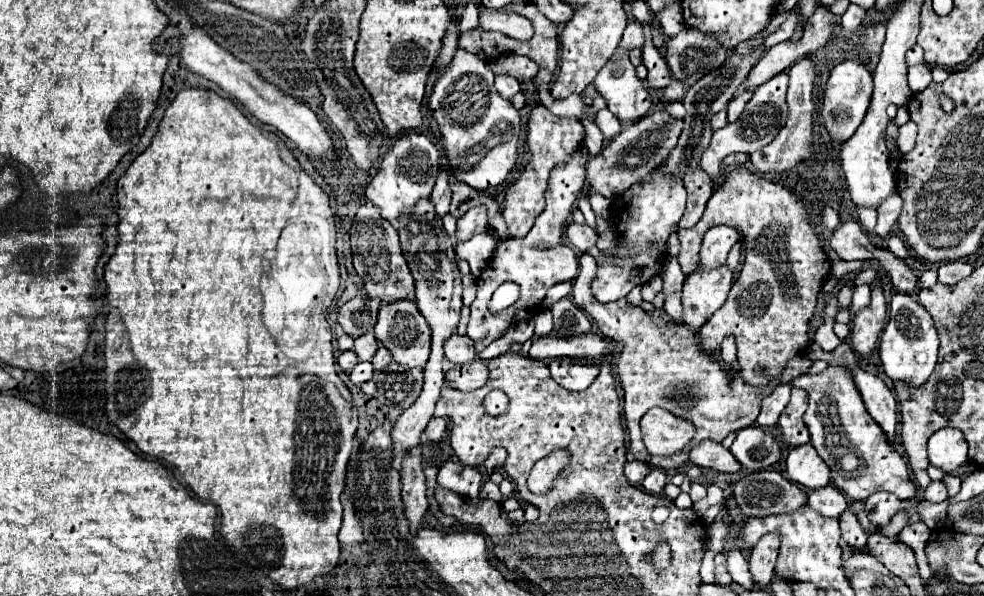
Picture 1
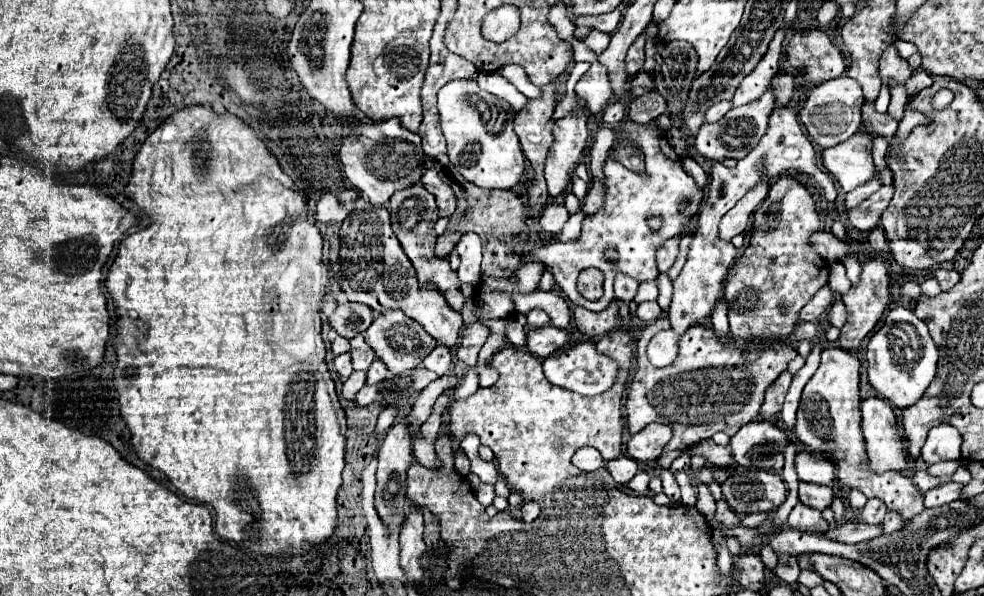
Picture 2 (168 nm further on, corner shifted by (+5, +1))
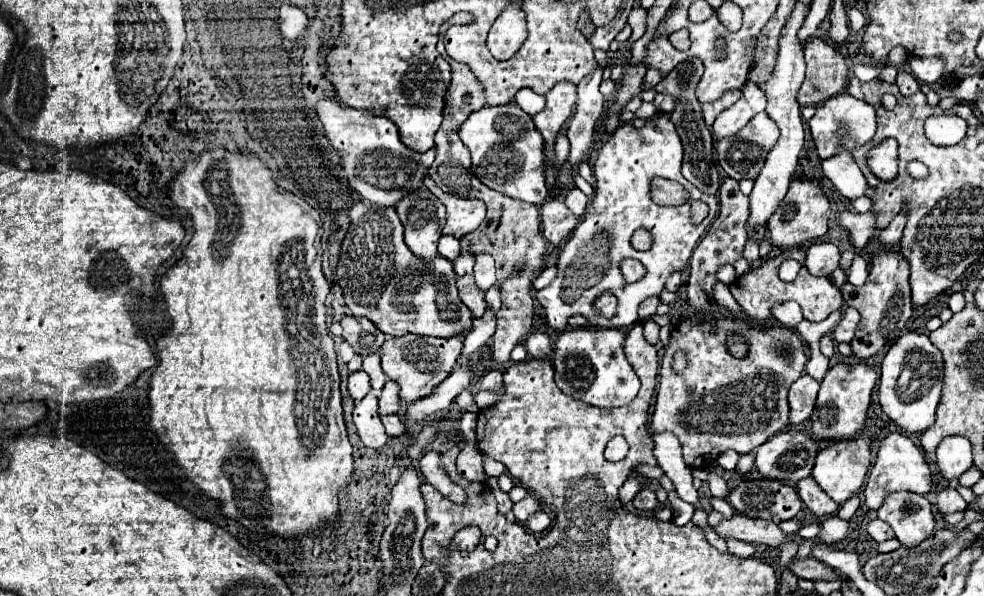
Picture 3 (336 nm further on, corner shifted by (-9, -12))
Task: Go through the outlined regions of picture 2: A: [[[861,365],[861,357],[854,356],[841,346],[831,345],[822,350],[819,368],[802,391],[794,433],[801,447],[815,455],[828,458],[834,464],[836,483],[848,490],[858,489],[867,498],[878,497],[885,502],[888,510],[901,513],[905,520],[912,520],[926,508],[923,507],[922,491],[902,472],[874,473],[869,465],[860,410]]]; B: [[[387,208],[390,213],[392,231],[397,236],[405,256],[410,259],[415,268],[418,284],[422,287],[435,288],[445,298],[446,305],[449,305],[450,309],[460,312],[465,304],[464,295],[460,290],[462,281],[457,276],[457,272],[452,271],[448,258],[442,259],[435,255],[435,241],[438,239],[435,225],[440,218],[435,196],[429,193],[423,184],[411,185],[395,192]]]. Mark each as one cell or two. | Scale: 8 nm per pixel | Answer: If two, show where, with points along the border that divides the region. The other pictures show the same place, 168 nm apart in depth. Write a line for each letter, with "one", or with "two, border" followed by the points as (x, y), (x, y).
A: one
B: one

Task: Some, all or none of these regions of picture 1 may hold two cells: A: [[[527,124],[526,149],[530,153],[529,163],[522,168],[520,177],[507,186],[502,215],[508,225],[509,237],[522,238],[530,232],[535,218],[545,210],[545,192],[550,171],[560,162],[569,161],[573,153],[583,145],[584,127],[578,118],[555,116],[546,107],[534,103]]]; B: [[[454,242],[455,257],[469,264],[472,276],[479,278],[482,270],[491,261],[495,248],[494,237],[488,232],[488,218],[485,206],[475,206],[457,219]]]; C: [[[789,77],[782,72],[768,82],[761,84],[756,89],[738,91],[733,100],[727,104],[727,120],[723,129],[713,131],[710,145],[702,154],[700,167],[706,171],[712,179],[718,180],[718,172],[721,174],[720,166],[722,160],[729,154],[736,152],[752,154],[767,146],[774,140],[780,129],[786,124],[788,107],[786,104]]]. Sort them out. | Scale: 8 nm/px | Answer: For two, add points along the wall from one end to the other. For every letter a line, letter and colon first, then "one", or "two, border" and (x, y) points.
A: one
B: two, border (487, 231), (481, 231), (466, 241), (456, 243)
C: two, border (755, 89), (737, 119), (728, 123)

